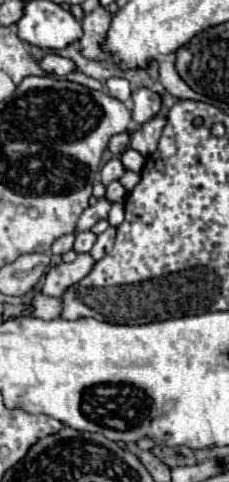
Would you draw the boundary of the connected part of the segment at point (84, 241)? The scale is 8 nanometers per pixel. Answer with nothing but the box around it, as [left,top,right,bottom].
[74,232,96,252]

